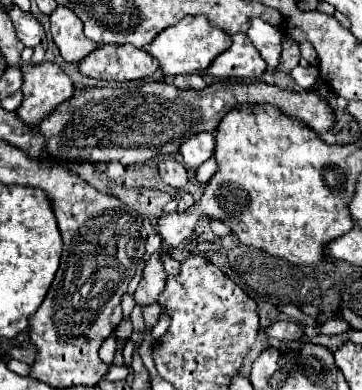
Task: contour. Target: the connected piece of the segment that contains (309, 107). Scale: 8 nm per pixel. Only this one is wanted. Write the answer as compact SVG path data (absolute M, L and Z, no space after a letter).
M148 82L126 88L86 88L52 112L38 126L38 132L46 138L46 150L56 160L82 160L92 164L118 160L122 166L130 166L160 154L178 152L186 138L198 132L214 132L224 114L242 104L274 104L290 116L298 116L318 134L332 130L336 122L334 110L316 90L282 90L282 94L278 90L278 86L266 82L216 82L202 90L180 90L170 82Z

